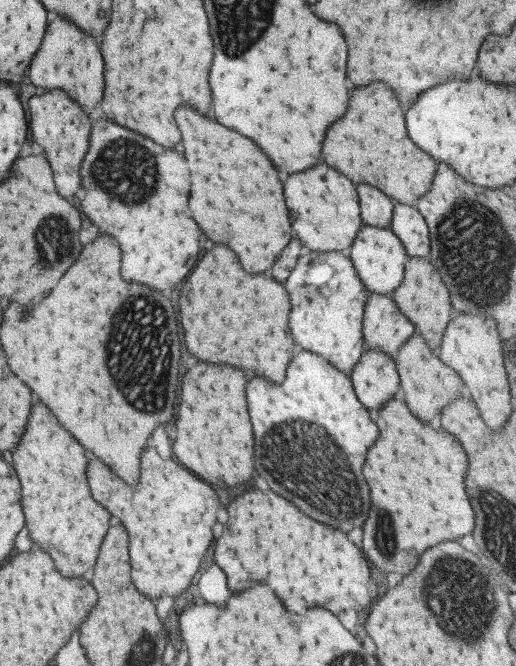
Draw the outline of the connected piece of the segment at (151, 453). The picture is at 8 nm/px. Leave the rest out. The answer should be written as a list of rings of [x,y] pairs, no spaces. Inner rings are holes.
[[[152,446],[142,454],[142,480],[138,486],[122,482],[98,458],[92,458],[88,464],[88,482],[94,500],[122,518],[120,522],[130,530],[134,586],[150,600],[156,600],[162,594],[176,598],[188,590],[202,558],[214,542],[212,526],[220,508],[218,494],[176,462],[162,460]],[[146,478],[150,480],[146,482]]]

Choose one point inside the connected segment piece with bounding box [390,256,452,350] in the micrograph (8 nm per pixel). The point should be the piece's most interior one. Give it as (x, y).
(422, 298)

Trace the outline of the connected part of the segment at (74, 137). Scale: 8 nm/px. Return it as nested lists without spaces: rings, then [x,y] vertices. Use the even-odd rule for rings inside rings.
[[[53,88],[52,92],[42,96],[32,96],[32,100],[28,100],[28,110],[30,110],[32,138],[44,148],[46,158],[50,160],[58,194],[72,196],[80,188],[80,172],[74,170],[81,169],[89,147],[93,121],[75,100],[70,100],[70,97],[59,88]]]

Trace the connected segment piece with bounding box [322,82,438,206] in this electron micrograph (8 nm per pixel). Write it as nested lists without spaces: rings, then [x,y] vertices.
[[[382,82],[352,90],[348,114],[330,126],[322,156],[328,166],[336,168],[344,176],[350,176],[354,184],[366,182],[381,190],[393,201],[415,206],[416,200],[430,192],[438,162],[408,138],[404,126],[404,112],[394,92]]]

